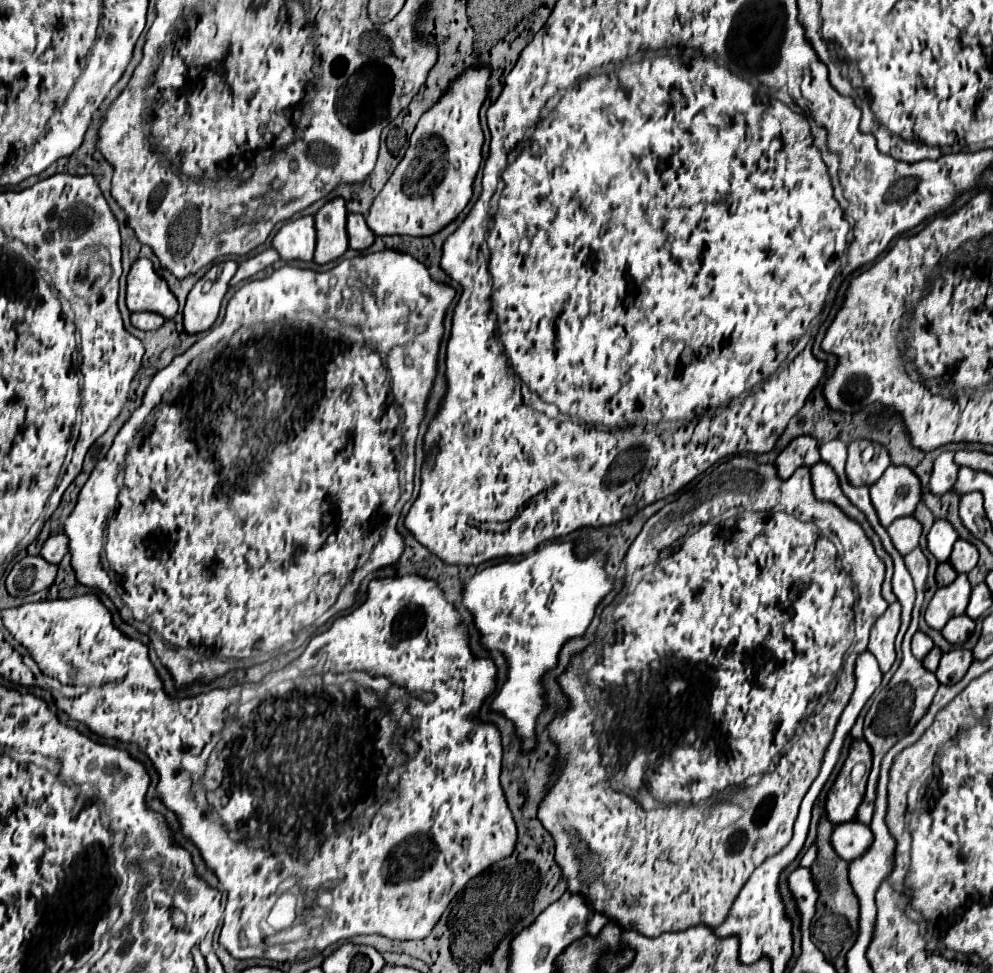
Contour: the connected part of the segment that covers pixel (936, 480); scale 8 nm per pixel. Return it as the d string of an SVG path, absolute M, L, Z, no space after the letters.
M943 452L937 456L935 466L933 466L933 474L931 474L931 482L929 482L931 492L945 494L957 482L957 472L961 466L955 464L953 456L955 456L955 452Z

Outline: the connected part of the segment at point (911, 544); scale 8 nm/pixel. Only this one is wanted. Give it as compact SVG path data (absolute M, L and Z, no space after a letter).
M903 516L903 518L897 518L889 528L887 528L895 548L901 552L901 554L909 554L911 550L915 550L919 546L919 538L921 538L921 532L923 532L923 526L917 518L913 516Z

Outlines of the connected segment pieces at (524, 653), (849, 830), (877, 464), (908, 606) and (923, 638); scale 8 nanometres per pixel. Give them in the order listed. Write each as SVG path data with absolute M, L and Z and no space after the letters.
M546 542L539 550L530 552L519 560L505 560L493 564L481 572L477 572L471 580L465 582L463 604L473 612L475 626L481 632L481 642L487 644L489 650L501 650L509 660L507 680L497 692L491 708L513 720L517 734L523 738L523 748L531 750L535 746L535 720L545 706L541 676L545 670L555 668L557 656L565 640L573 636L585 634L589 622L593 620L595 606L605 598L611 590L605 572L605 554L595 552L585 560L575 558L571 542Z
M843 822L843 824L835 826L831 842L833 842L835 852L845 862L853 862L865 854L865 850L873 842L873 832L867 824Z
M857 440L857 442L849 444L849 458L847 458L847 468L845 470L847 470L847 478L853 486L865 486L865 484L871 486L871 484L875 484L883 476L887 466L891 464L891 458L889 458L887 450L877 442L873 442L873 446L875 446L875 454L865 464L861 460L861 454L865 450L865 440Z
M893 552L893 562L895 562L895 574L893 574L893 592L897 596L897 600L901 602L903 610L901 610L901 630L897 634L897 642L895 642L895 650L897 650L897 658L901 656L901 640L903 634L909 628L911 622L911 610L915 604L915 586L913 586L913 578L905 566L905 560L899 552Z
M917 632L917 634L913 636L913 642L911 642L911 652L913 652L913 656L915 656L917 660L923 660L923 658L931 652L933 646L935 646L933 640L931 640L925 632Z

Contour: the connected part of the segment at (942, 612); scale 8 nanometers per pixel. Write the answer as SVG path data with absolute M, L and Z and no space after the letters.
M959 574L953 584L939 588L935 592L933 600L925 610L927 624L935 630L941 630L953 616L965 614L969 596L971 596L971 584L967 580L967 574Z

